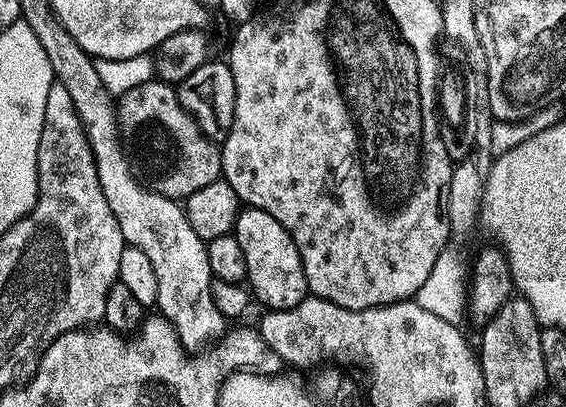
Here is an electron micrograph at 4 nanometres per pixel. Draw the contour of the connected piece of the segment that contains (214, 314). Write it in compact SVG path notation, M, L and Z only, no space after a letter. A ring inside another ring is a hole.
M30 16L29 26L39 35L39 43L43 43L43 51L47 51L51 59L56 84L67 87L67 95L71 95L71 103L93 152L93 165L97 168L103 199L107 199L107 207L111 207L111 215L115 215L115 223L119 223L119 231L123 231L125 244L139 247L139 251L151 259L159 287L156 312L177 333L185 351L204 350L220 341L227 332L227 319L219 307L215 307L215 299L211 299L214 279L211 263L207 263L207 242L191 231L184 208L174 198L159 195L139 180L134 166L125 156L117 126L115 97L105 86L102 70L93 66L96 65L94 58L85 53L52 16L44 16Z

